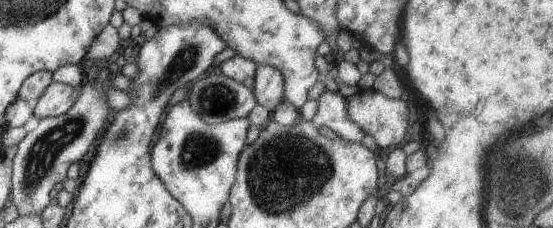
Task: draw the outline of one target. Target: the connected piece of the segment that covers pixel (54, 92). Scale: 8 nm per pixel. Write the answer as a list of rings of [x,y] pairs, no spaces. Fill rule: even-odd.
[[[53,82],[38,99],[38,103],[33,109],[33,116],[43,119],[64,114],[76,102],[81,86],[81,84],[70,86]]]

